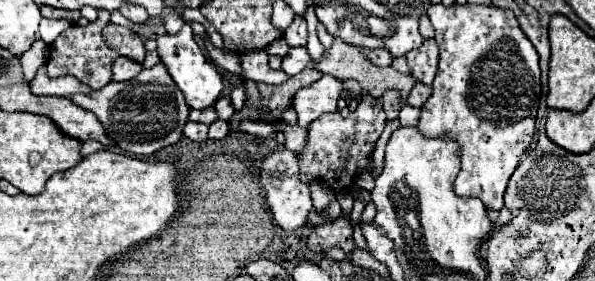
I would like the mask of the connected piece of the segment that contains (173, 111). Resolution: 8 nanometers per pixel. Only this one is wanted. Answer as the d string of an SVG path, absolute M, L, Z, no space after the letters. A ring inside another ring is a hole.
M162 60L150 68L142 70L134 80L130 82L120 82L112 84L108 92L94 92L86 84L74 80L72 76L58 76L58 78L48 78L46 74L46 64L42 64L36 72L36 76L30 82L32 94L36 96L62 96L72 100L74 104L82 106L84 110L90 110L96 114L96 118L102 122L110 138L114 138L116 146L122 152L128 154L140 154L140 156L150 156L170 144L176 144L182 136L182 128L188 120L190 108L186 108L186 100L182 100L182 92L178 92L178 86L174 80L170 80L170 74L166 72L166 66ZM134 102L134 110L128 110L128 106Z

